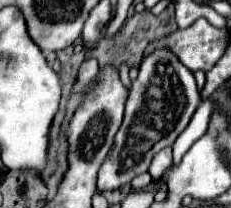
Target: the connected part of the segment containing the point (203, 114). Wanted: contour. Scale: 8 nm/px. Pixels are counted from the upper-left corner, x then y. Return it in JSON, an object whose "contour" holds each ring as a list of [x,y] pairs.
{"contour":[[[203,100],[203,104],[197,108],[193,120],[189,122],[189,126],[183,130],[183,134],[175,140],[173,144],[173,164],[177,164],[181,160],[181,156],[187,152],[187,148],[207,130],[207,122],[213,110],[213,102],[211,100]]]}

